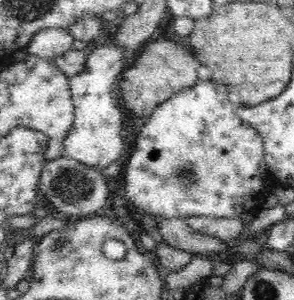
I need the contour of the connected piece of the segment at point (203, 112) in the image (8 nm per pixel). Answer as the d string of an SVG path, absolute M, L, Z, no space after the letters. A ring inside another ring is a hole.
M198 80L192 87L179 91L176 95L158 105L154 111L145 118L144 125L135 140L136 147L129 155L124 173L126 181L126 199L130 201L130 207L138 211L138 217L144 217L148 224L155 223L158 218L184 218L188 216L206 216L206 217L238 217L242 213L256 214L261 204L265 201L266 192L262 183L262 175L258 171L260 163L265 161L265 149L263 148L262 136L250 125L244 123L236 113L231 99L228 97L228 88L222 83L212 81Z

